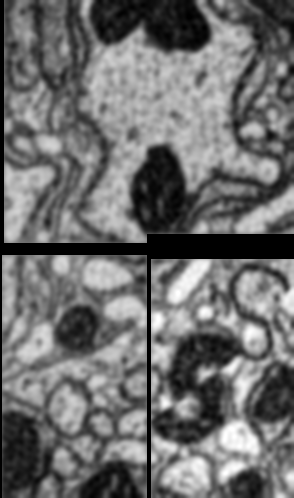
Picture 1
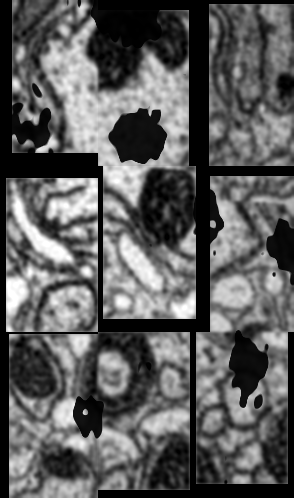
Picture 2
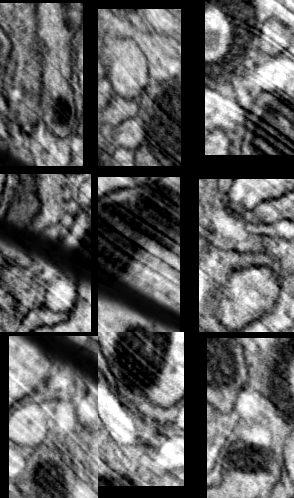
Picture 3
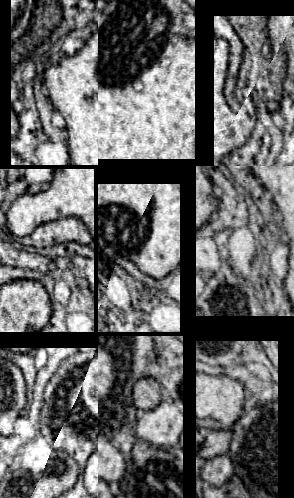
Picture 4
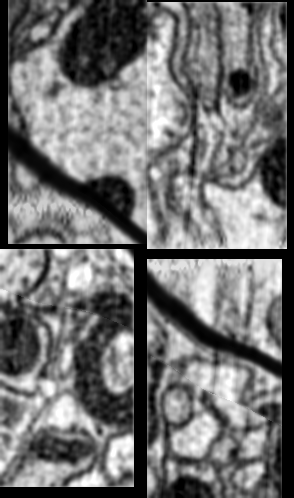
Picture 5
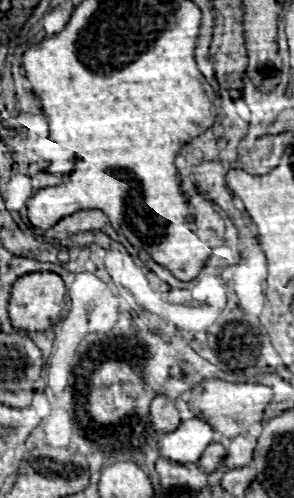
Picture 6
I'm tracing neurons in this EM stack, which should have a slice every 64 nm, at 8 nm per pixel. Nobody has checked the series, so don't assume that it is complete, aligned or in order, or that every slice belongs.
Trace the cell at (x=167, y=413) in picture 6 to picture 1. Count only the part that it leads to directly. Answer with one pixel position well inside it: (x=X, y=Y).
(x=141, y=383)

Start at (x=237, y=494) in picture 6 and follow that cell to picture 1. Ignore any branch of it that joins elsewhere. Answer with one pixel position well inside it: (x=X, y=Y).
(x=62, y=461)

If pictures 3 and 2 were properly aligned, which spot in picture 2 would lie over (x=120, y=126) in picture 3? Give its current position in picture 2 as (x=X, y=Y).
(x=236, y=452)

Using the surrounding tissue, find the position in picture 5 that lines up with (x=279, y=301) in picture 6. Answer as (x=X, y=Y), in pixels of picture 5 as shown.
(x=233, y=312)

